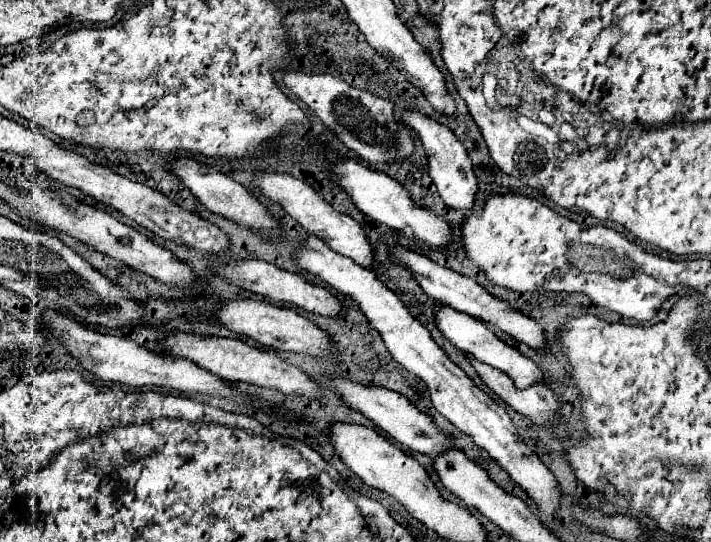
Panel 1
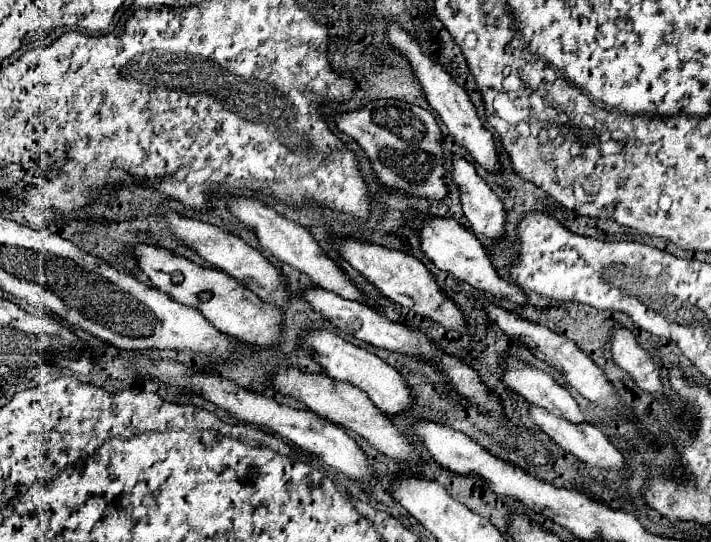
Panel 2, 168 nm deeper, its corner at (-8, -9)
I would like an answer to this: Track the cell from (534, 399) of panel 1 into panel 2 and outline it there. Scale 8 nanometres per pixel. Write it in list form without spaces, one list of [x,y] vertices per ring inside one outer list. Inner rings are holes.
[[[529,406],[529,414],[531,418],[535,420],[537,426],[541,426],[541,430],[545,434],[549,434],[563,450],[571,452],[573,456],[577,456],[579,460],[583,460],[585,464],[589,466],[595,466],[599,470],[613,470],[613,472],[623,472],[625,470],[625,458],[623,454],[617,450],[617,446],[599,430],[595,428],[593,424],[571,424],[563,418],[557,418],[553,416],[551,412],[543,410],[543,408],[537,408],[537,406]]]

